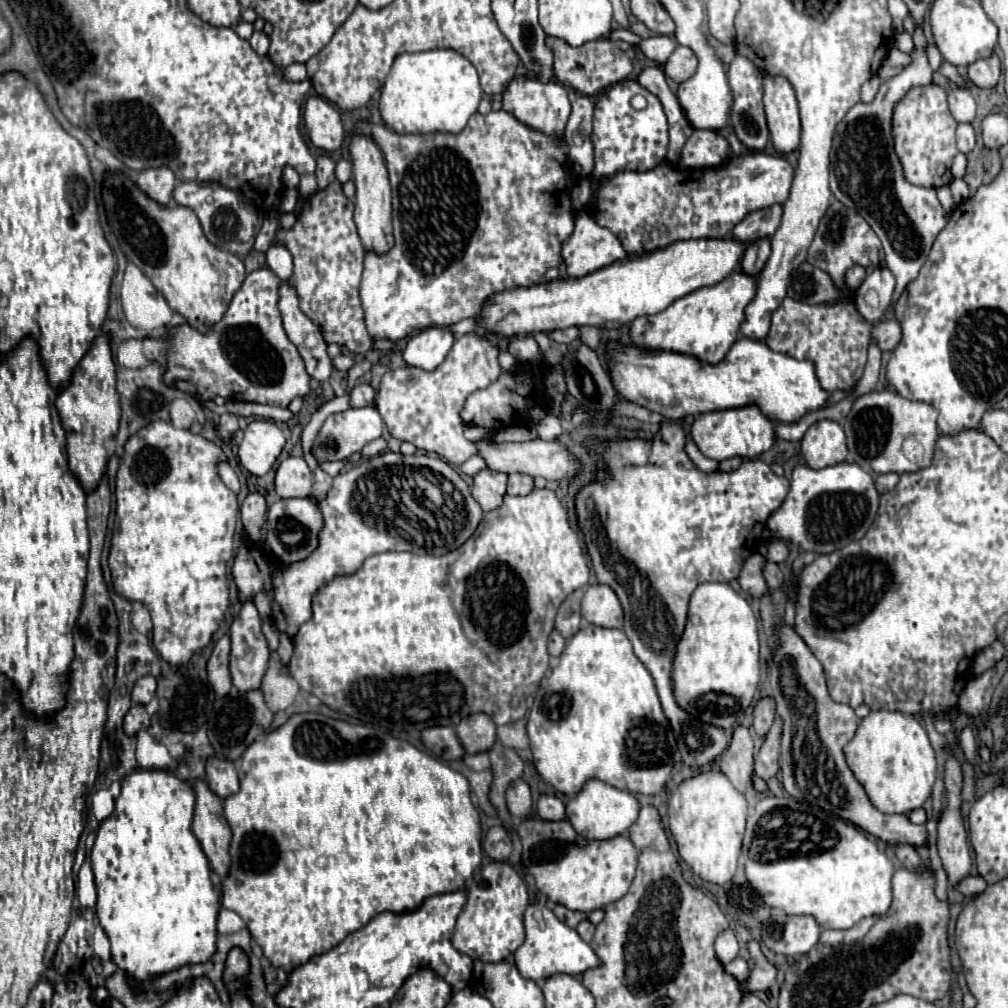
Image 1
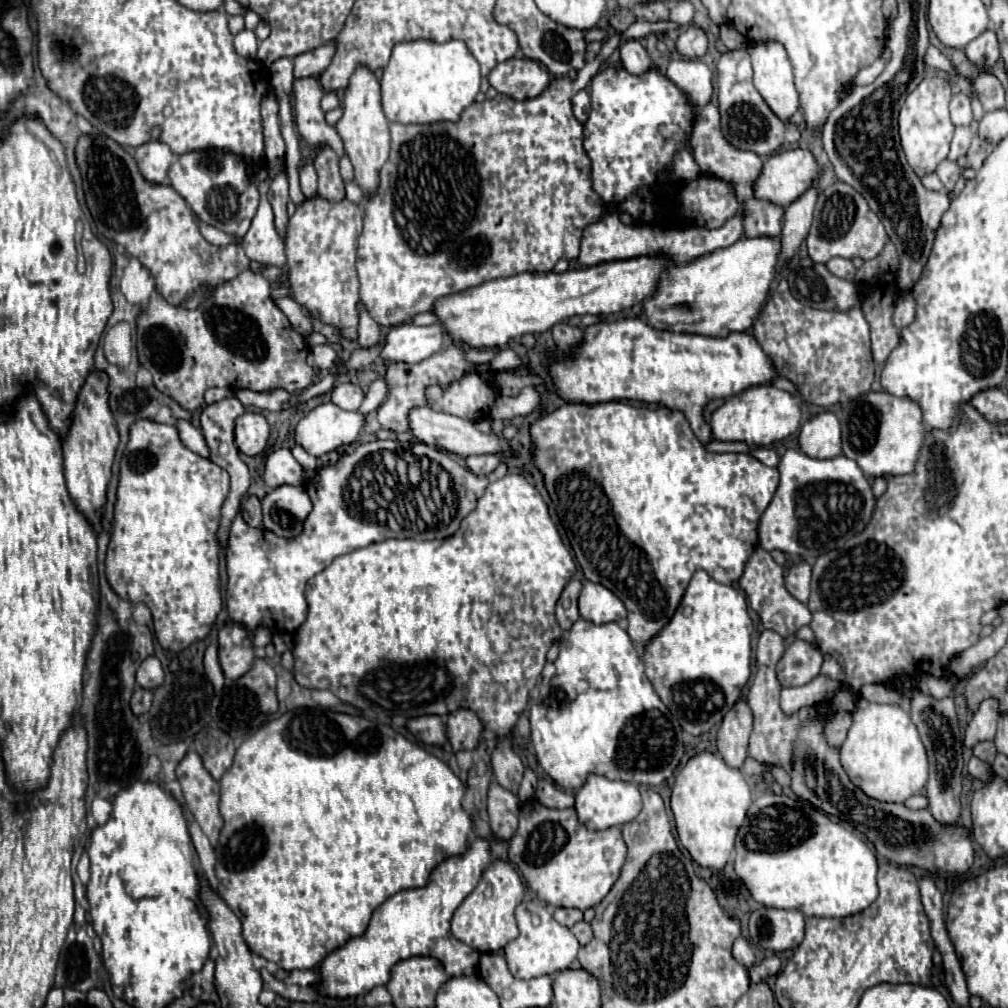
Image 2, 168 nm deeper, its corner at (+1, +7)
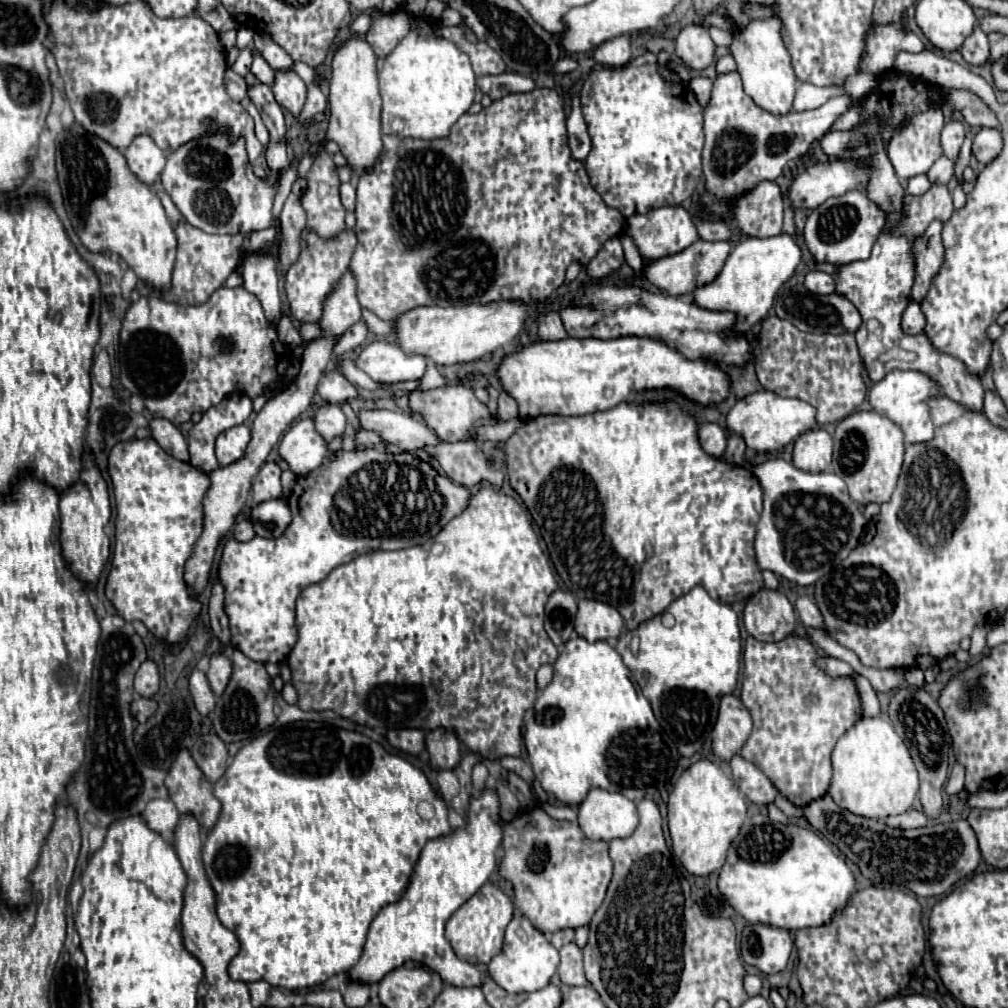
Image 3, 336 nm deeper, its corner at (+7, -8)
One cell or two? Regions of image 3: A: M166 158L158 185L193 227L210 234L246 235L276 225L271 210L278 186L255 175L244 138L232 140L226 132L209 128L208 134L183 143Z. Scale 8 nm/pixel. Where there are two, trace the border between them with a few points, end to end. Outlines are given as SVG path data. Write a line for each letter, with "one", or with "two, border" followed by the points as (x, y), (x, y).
A: one

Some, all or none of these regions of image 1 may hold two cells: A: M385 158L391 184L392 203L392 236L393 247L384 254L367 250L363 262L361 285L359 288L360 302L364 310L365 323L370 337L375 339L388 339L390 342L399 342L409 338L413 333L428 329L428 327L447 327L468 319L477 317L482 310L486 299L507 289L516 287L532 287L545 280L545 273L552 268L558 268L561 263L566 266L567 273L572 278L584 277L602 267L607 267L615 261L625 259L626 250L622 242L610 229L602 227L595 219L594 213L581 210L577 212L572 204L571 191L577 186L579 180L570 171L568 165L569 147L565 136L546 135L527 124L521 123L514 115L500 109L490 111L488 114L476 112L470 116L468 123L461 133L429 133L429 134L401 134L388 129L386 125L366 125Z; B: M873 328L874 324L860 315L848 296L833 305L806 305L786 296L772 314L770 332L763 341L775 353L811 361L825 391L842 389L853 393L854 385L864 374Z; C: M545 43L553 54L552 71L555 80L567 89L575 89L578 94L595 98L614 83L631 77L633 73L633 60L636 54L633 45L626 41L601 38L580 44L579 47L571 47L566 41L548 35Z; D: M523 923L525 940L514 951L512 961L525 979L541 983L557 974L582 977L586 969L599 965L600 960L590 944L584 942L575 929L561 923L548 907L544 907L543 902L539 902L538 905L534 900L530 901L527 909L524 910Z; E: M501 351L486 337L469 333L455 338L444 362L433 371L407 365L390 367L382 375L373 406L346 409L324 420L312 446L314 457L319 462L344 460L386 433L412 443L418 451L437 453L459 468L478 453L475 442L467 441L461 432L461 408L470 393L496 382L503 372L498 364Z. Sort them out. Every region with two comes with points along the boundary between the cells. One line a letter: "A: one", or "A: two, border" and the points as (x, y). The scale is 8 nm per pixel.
A: two, border (577, 212), (574, 217), (574, 228), (571, 235), (561, 246), (563, 262)
B: one
C: one
D: one
E: two, border (374, 405), (381, 416), (386, 432)

